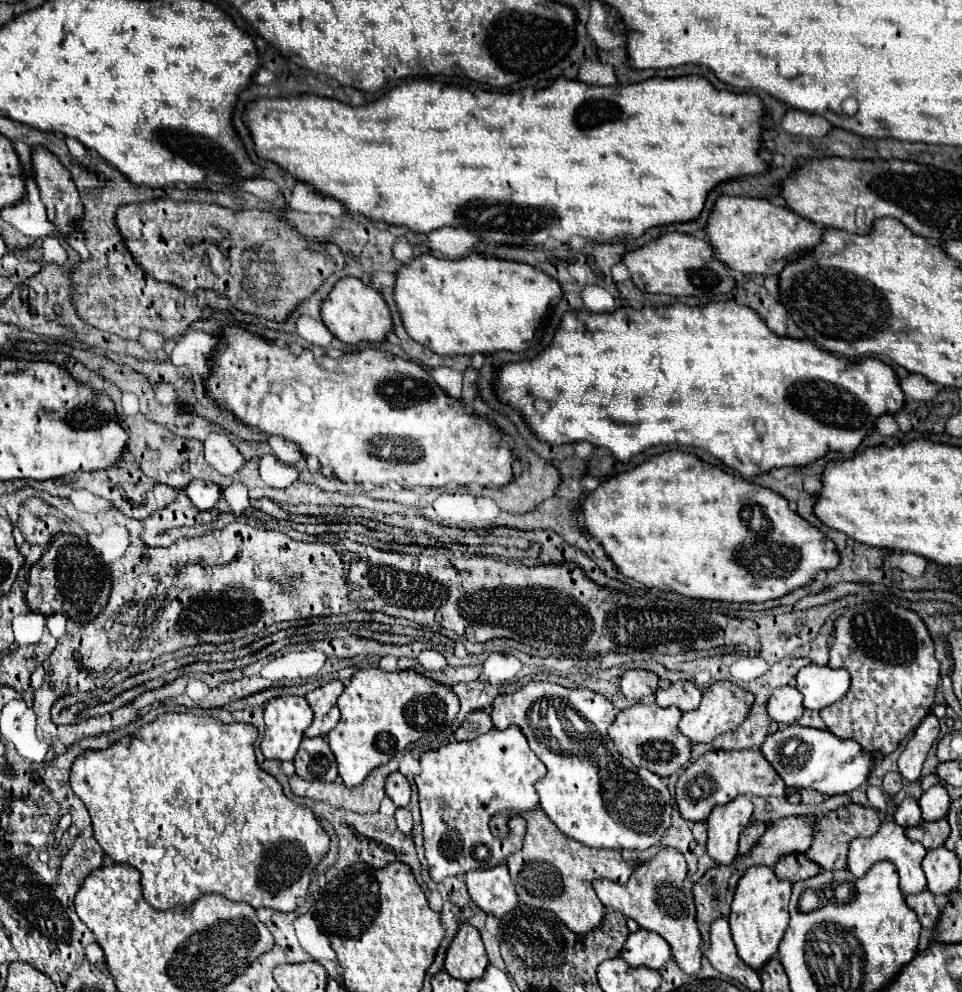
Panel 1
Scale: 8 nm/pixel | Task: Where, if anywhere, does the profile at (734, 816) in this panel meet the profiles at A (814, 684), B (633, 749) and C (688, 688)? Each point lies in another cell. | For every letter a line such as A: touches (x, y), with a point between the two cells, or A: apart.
A: apart
B: apart
C: apart

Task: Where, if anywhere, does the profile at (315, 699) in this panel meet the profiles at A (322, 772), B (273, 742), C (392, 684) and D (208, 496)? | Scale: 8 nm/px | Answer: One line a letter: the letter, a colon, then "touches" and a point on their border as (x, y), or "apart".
A: touches (315, 736)
B: touches (311, 712)
C: touches (338, 710)
D: apart

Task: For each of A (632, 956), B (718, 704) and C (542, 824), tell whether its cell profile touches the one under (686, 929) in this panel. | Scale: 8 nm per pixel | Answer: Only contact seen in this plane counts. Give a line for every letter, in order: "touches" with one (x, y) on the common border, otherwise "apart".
A: touches (662, 937)
B: apart
C: touches (609, 880)

